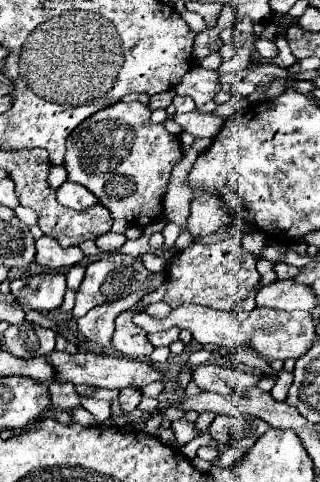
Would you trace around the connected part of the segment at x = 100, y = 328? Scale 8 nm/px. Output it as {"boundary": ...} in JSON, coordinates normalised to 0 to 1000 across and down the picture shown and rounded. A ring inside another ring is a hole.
{"boundary":[[[481,568],[450,606],[413,606],[406,614],[394,618],[375,618],[363,627],[344,627],[344,631],[319,631],[319,635],[300,635],[288,639],[269,656],[244,660],[238,664],[238,680],[244,680],[244,693],[256,693],[269,705],[294,710],[300,718],[319,718],[319,722],[344,722],[344,705],[350,705],[350,693],[356,693],[356,664],[375,647],[388,643],[406,643],[413,635],[425,635],[425,627],[456,610],[456,606],[475,606],[488,602],[500,589],[506,589],[513,573],[506,568]]]}

